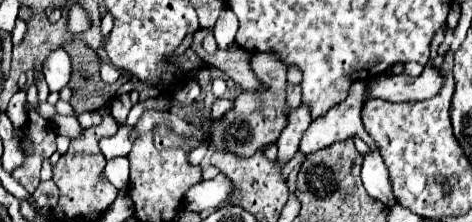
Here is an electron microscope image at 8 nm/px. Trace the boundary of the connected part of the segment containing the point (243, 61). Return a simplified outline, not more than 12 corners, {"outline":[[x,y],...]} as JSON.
{"outline":[[194,32],[192,50],[208,64],[230,76],[242,90],[258,90],[250,70],[250,54],[234,46],[208,54]]}

